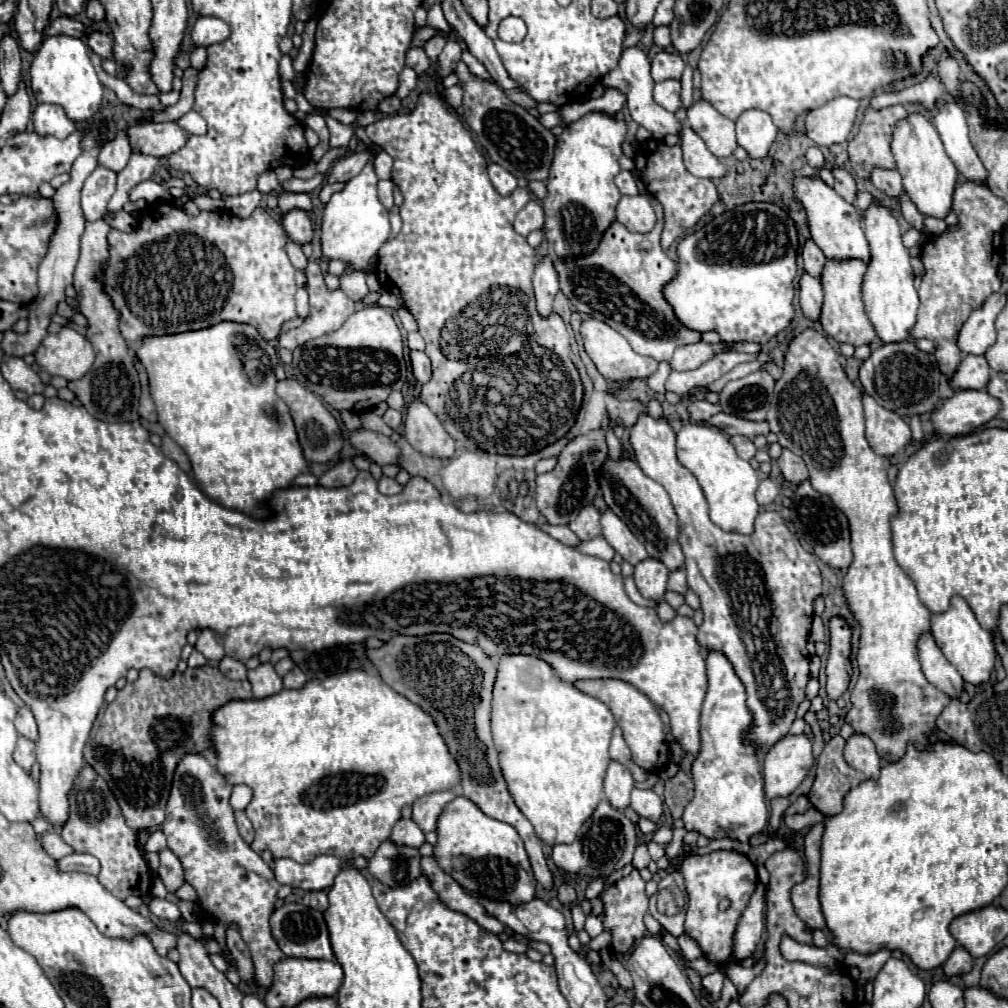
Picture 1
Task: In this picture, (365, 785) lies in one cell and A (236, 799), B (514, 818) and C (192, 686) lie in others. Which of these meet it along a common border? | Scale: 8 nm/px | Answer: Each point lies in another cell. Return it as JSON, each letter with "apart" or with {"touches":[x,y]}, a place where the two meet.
{"A":{"touches":[249,788]},"B":{"touches":[429,716]},"C":{"touches":[215,711]}}

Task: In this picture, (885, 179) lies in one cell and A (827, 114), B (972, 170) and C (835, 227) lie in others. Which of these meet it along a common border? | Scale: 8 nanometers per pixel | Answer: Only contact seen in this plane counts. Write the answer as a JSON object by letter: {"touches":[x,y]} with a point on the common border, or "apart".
{"A":"apart","B":"apart","C":"apart"}

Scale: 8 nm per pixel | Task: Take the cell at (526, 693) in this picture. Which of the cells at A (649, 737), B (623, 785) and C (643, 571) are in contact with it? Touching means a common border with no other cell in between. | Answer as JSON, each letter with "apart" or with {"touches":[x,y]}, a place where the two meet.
{"A":{"touches":[599,700]},"B":{"touches":[604,778]},"C":"apart"}

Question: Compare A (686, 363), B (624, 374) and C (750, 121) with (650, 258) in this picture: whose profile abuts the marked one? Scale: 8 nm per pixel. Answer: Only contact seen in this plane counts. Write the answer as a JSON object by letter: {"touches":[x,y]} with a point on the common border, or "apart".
{"A":{"touches":[682,346]},"B":{"touches":[622,336]},"C":"apart"}

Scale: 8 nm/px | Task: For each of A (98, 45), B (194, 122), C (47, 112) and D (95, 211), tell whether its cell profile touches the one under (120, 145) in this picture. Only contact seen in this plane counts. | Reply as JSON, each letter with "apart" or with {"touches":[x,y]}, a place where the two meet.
{"A":"apart","B":"apart","C":"apart","D":{"touches":[108,168]}}

